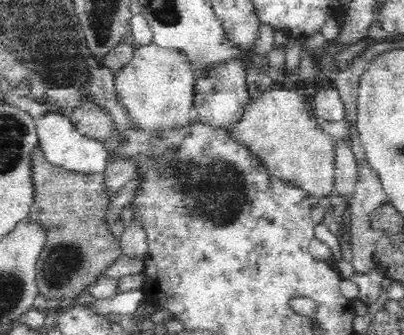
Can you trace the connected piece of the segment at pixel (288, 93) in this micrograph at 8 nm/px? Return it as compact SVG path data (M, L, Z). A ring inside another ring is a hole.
M276 85L252 99L240 118L226 128L227 135L255 155L272 176L303 188L308 195L327 197L334 188L332 139L318 124L311 107L297 91Z

